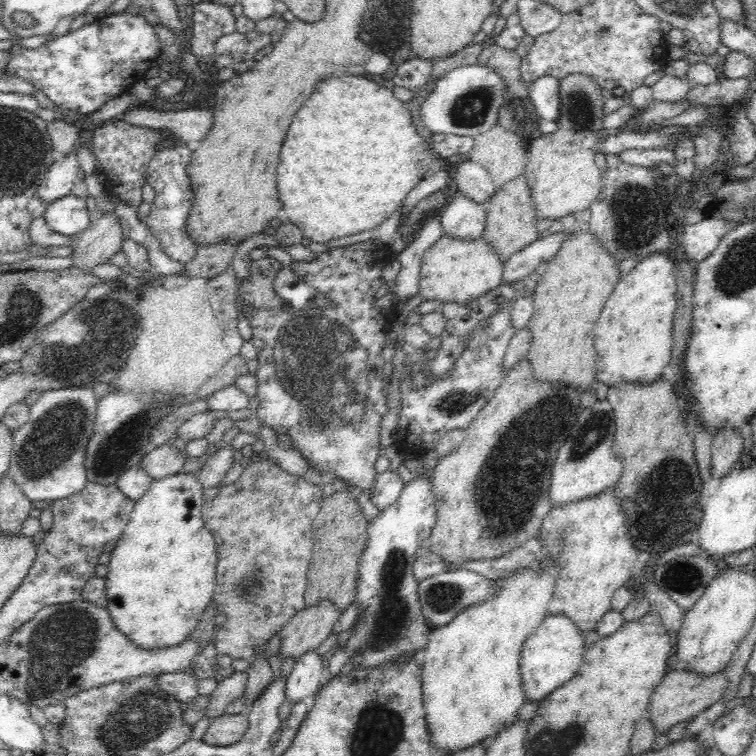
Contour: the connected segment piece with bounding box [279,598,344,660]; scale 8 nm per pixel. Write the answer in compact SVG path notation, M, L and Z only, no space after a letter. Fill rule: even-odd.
M324 598L313 606L300 610L281 629L282 637L279 648L282 659L300 658L308 650L318 648L333 632L344 609L338 609L334 602Z

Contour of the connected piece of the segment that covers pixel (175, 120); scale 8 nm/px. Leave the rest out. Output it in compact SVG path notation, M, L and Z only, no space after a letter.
M144 106L132 107L122 118L132 126L166 128L182 140L182 143L186 143L193 152L200 148L202 140L212 130L215 120L210 108L192 108L176 112L171 106L166 111Z

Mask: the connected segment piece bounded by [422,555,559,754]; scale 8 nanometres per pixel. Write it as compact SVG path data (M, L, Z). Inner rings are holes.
M534 555L534 562L530 566L524 566L520 570L516 570L516 574L512 576L500 576L500 578L490 578L492 587L497 594L488 601L480 602L476 605L468 606L463 612L460 612L453 620L450 620L445 626L431 627L431 632L427 635L426 646L424 646L424 670L423 673L423 700L424 708L426 708L426 722L428 722L428 730L432 736L432 744L442 750L445 748L448 754L458 752L460 748L468 748L472 744L480 743L481 741L490 741L496 737L504 728L511 726L516 720L516 714L522 702L526 700L526 695L523 689L522 675L520 675L520 658L524 641L534 633L534 630L542 623L545 616L548 614L548 604L550 604L554 596L554 585L559 573L557 562L545 562L542 557L538 560Z

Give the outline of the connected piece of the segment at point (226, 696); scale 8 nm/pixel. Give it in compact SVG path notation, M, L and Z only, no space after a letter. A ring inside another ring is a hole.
M247 670L244 672L228 671L221 674L217 687L209 695L209 704L206 708L207 716L216 718L224 715L224 708L232 700L237 700L245 694Z

